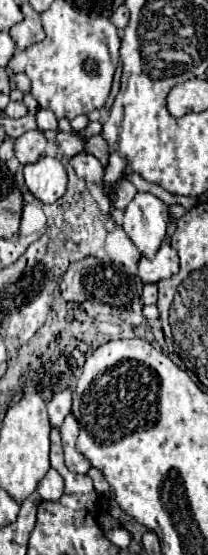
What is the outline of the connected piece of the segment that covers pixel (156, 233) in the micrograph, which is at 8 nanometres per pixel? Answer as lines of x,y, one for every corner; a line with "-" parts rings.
138,193
124,211
122,227
138,251
152,259
162,245
168,225
168,207
150,193

